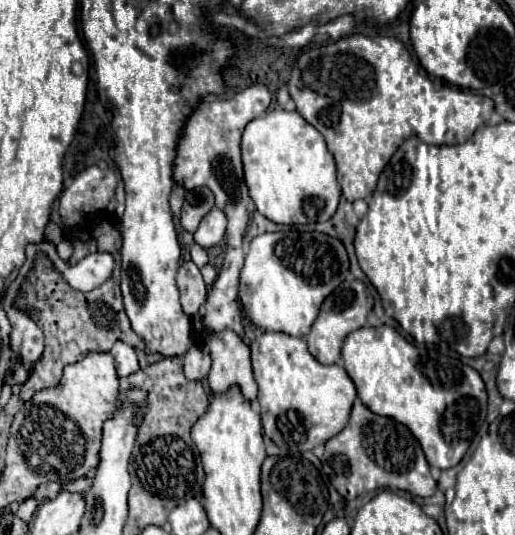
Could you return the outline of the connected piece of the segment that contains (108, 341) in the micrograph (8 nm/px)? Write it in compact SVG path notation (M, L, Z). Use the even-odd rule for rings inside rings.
M100 220L100 226L94 226L94 228L104 228L104 250L110 252L116 260L114 274L106 282L104 294L64 294L64 300L58 300L58 302L62 302L62 306L42 306L42 310L38 310L36 324L42 328L42 332L46 336L46 348L34 368L34 374L26 380L26 384L22 386L22 390L18 394L20 400L24 400L24 402L30 400L36 392L40 392L44 388L58 386L64 366L82 360L88 352L110 352L110 348L116 340L122 340L122 342L134 346L136 350L146 350L146 344L132 330L130 320L124 310L124 304L122 304L120 280L118 280L120 278L120 254L118 254L120 232L108 220Z

